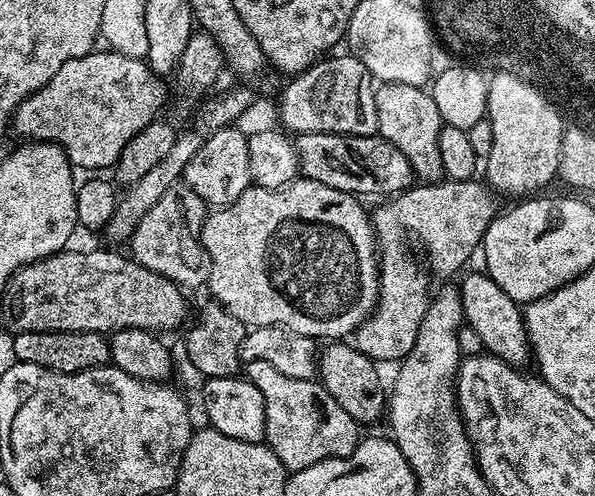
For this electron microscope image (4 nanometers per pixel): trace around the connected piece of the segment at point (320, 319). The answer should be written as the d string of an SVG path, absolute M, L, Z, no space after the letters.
M296 178L292 184L285 185L284 188L257 188L250 187L245 190L245 194L241 194L241 198L237 198L237 202L232 204L225 204L221 208L214 209L208 215L207 221L203 224L203 245L209 254L209 262L211 263L211 273L207 279L206 287L211 288L214 303L220 304L225 310L229 310L229 314L233 314L233 318L237 318L237 322L247 325L248 329L260 328L261 326L277 326L282 324L284 328L293 330L302 336L309 336L312 338L320 338L319 336L328 336L326 339L331 342L338 341L340 338L347 338L354 333L355 329L361 326L361 322L365 322L371 317L371 312L375 308L376 302L379 300L379 253L377 251L377 241L375 238L375 230L371 227L371 218L368 209L363 209L360 197L350 193L342 192L341 190L333 190L333 186L325 186L321 182L313 182L306 178Z

